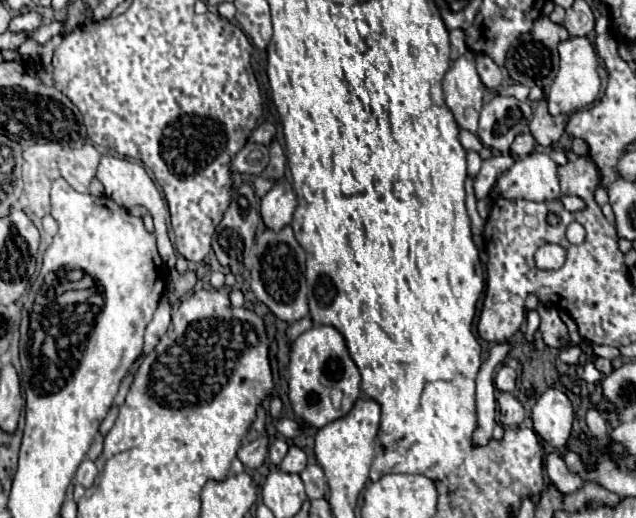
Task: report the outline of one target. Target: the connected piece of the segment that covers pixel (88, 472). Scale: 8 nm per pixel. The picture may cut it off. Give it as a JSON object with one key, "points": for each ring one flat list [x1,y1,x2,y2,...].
{"points":[[84,459,76,471,76,483,80,483,84,489,88,489,94,483,96,477,96,465,90,459]]}

